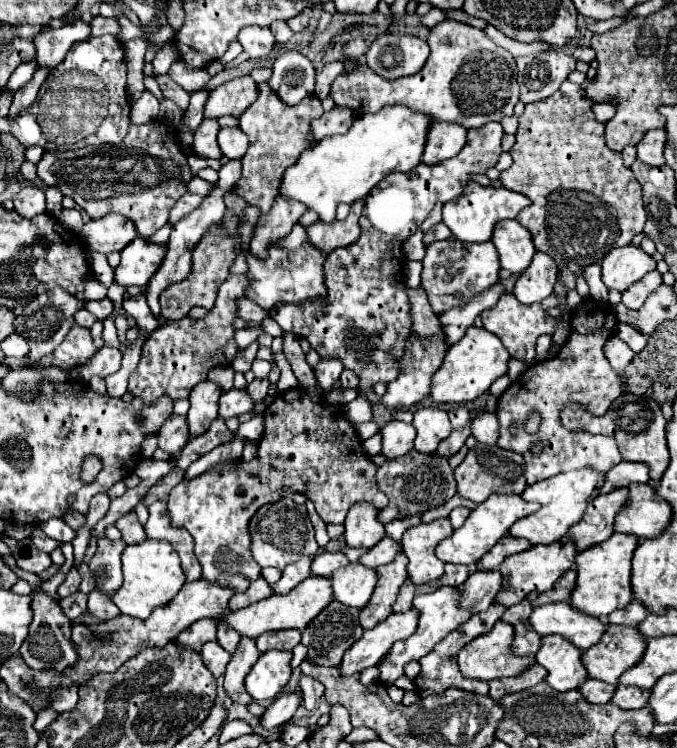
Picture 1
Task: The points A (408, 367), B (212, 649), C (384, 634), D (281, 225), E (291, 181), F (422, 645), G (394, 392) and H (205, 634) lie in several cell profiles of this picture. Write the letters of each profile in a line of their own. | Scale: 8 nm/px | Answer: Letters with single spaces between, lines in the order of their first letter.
A G
B
C
D
E
F
H

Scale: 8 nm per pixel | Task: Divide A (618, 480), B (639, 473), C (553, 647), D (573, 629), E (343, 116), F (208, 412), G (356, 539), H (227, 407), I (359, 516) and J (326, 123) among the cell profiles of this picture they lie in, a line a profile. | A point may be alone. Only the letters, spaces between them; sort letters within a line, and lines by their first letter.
A B
C
D
E J
F
G I
H

